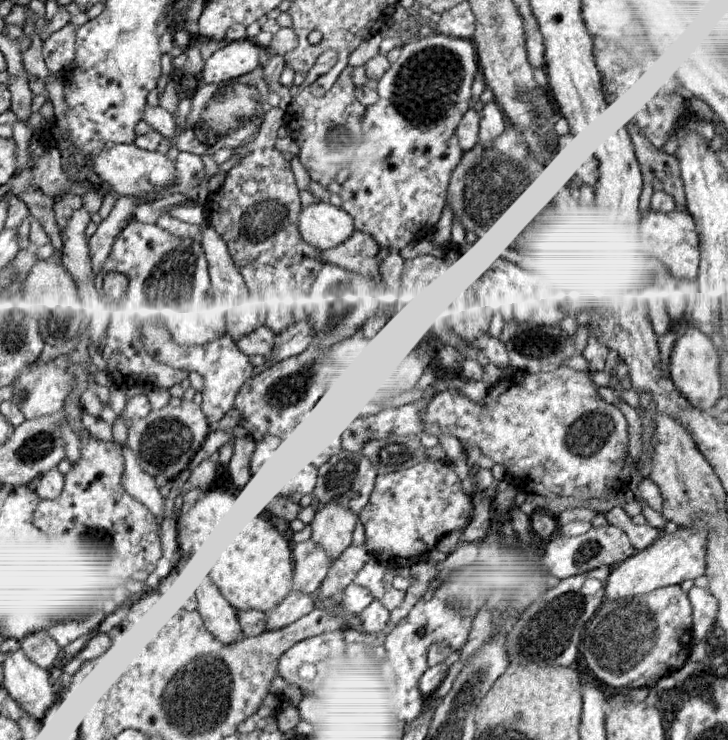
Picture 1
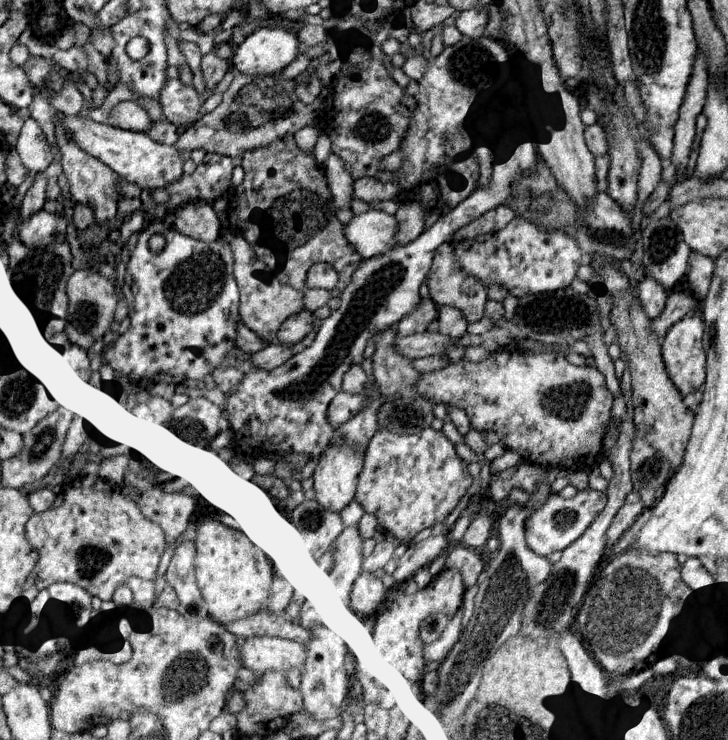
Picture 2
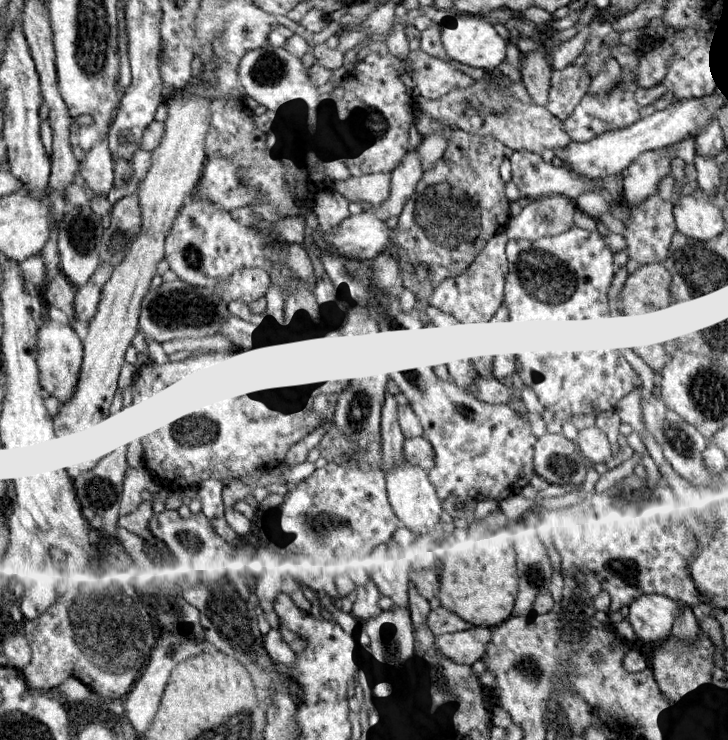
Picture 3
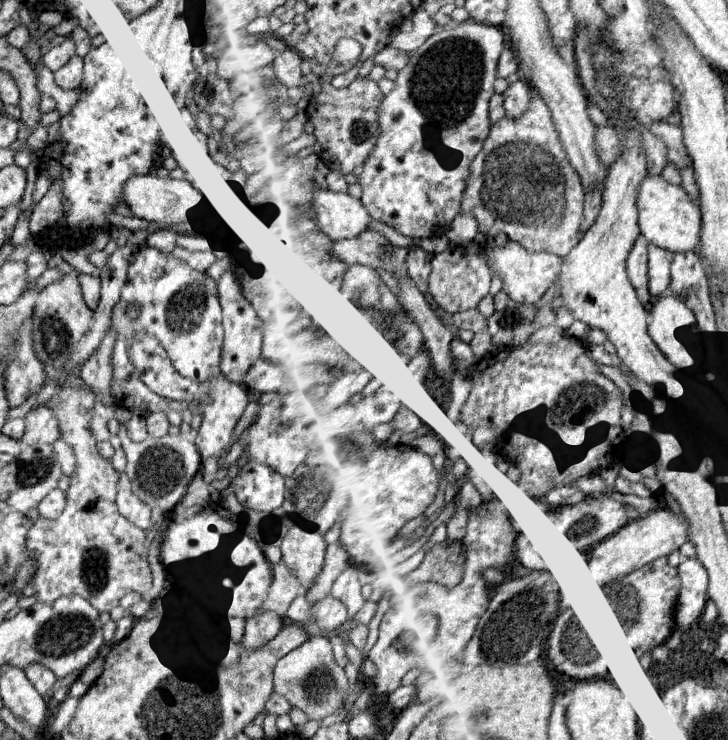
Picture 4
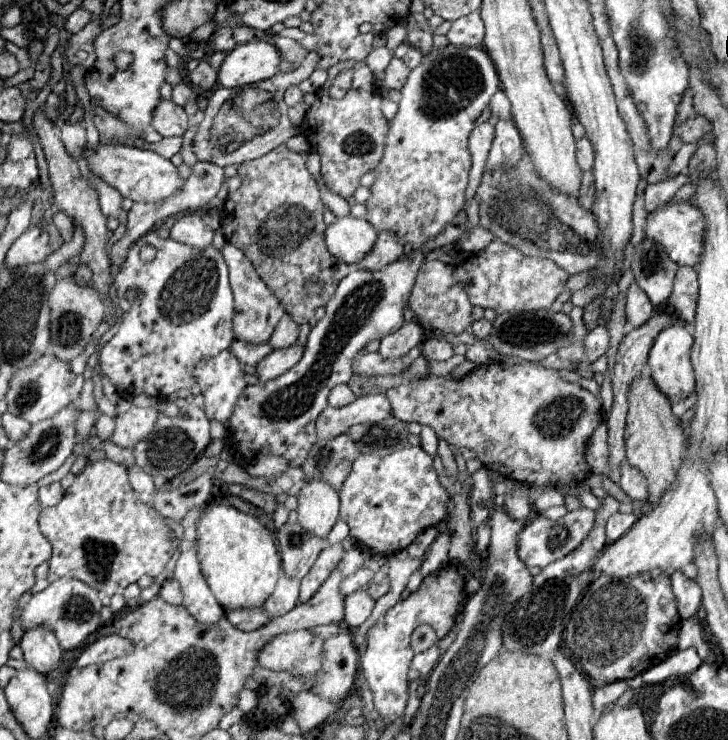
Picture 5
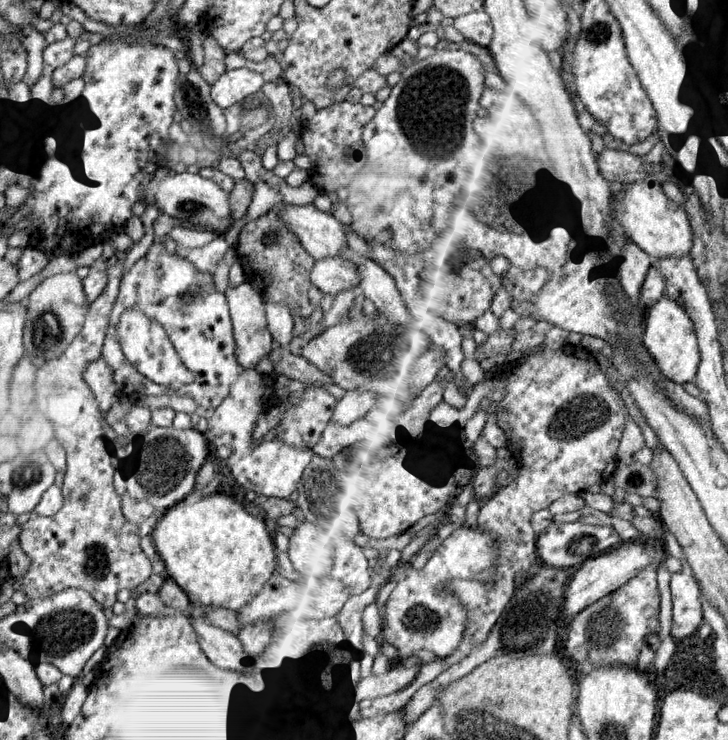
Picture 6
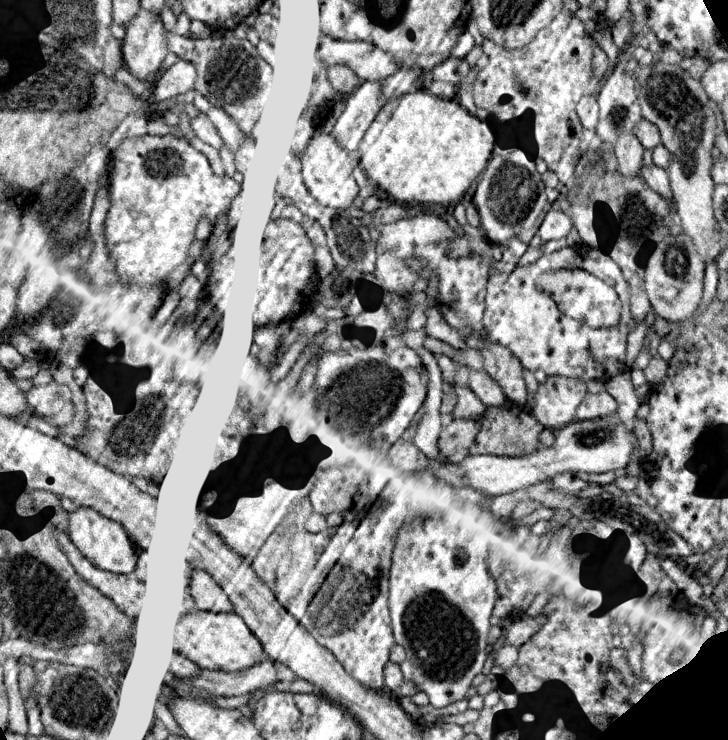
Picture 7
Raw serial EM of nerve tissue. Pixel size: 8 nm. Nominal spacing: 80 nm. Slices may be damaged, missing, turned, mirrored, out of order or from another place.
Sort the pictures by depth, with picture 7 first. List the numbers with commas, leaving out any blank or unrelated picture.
7, 6, 4, 1, 5, 2, 3

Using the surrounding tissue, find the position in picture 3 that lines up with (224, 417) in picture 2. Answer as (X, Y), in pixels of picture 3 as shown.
(528, 455)

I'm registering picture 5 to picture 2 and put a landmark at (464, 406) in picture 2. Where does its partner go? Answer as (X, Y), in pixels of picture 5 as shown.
(444, 425)

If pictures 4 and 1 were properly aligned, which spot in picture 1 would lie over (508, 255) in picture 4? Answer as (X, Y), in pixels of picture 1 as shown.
(502, 282)

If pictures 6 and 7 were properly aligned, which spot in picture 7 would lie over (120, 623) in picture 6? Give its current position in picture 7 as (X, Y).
(472, 37)

